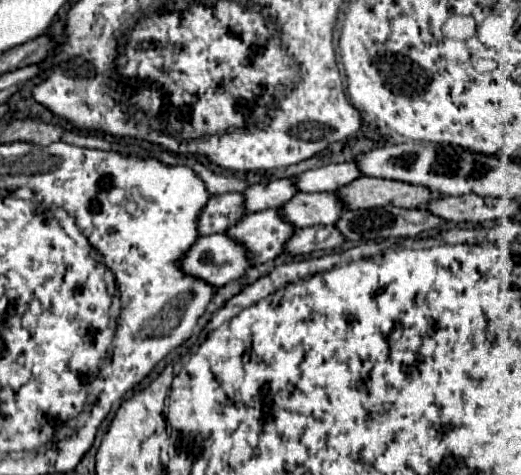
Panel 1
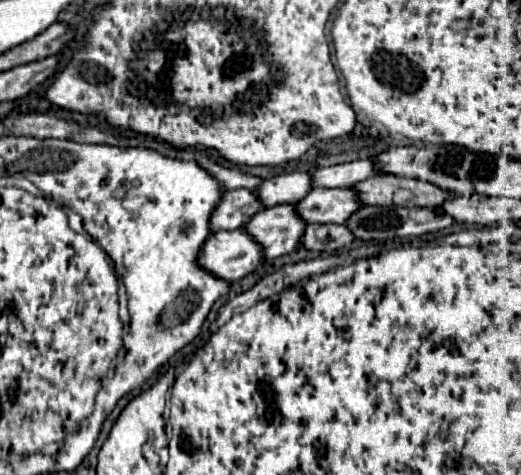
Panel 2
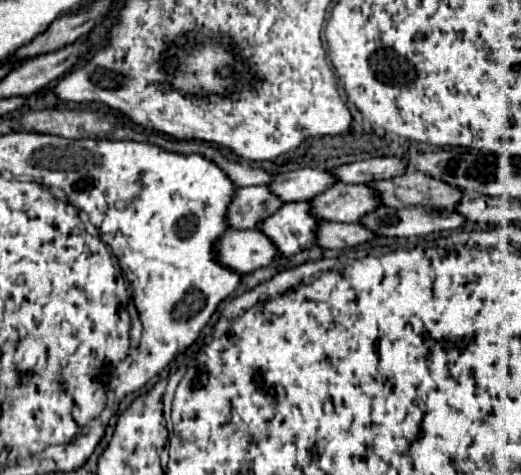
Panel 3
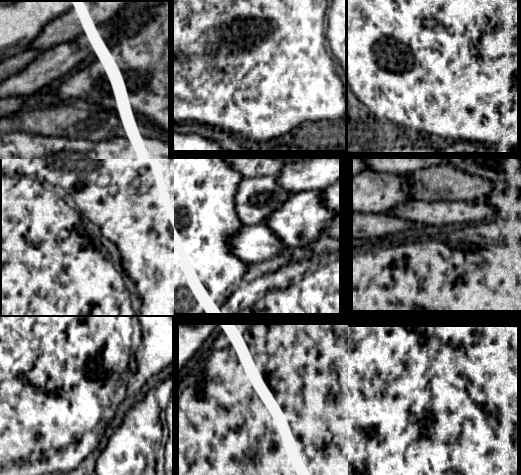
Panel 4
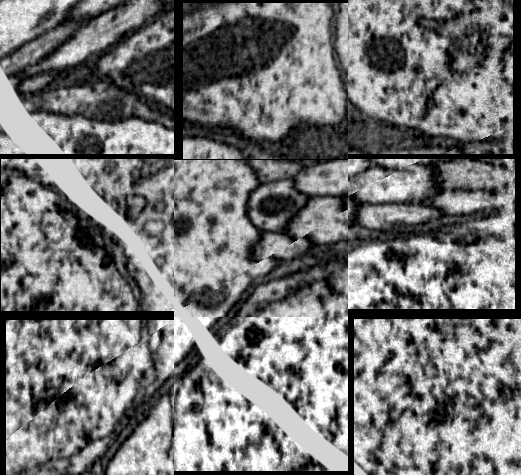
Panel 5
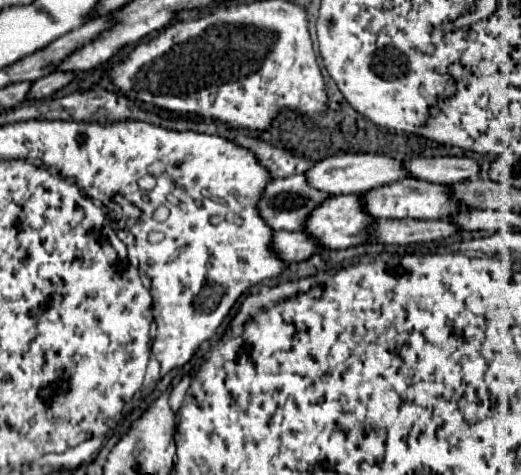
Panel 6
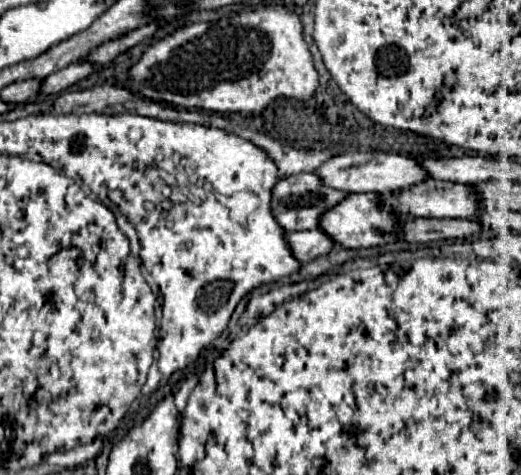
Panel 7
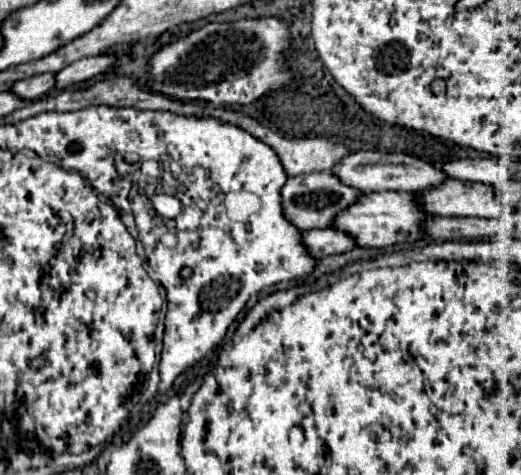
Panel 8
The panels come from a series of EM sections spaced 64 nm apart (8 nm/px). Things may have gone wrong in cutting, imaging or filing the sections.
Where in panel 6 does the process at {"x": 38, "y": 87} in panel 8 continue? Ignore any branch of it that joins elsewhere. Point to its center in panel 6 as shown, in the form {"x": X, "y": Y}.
{"x": 6, "y": 99}

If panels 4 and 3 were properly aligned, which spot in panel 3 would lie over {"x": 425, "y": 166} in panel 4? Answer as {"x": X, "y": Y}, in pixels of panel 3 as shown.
{"x": 416, "y": 175}

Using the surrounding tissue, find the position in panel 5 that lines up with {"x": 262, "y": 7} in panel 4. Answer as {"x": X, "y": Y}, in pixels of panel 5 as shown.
{"x": 273, "y": 14}

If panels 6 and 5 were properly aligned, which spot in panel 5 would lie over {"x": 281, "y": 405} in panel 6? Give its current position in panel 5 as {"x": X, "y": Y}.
{"x": 293, "y": 391}

